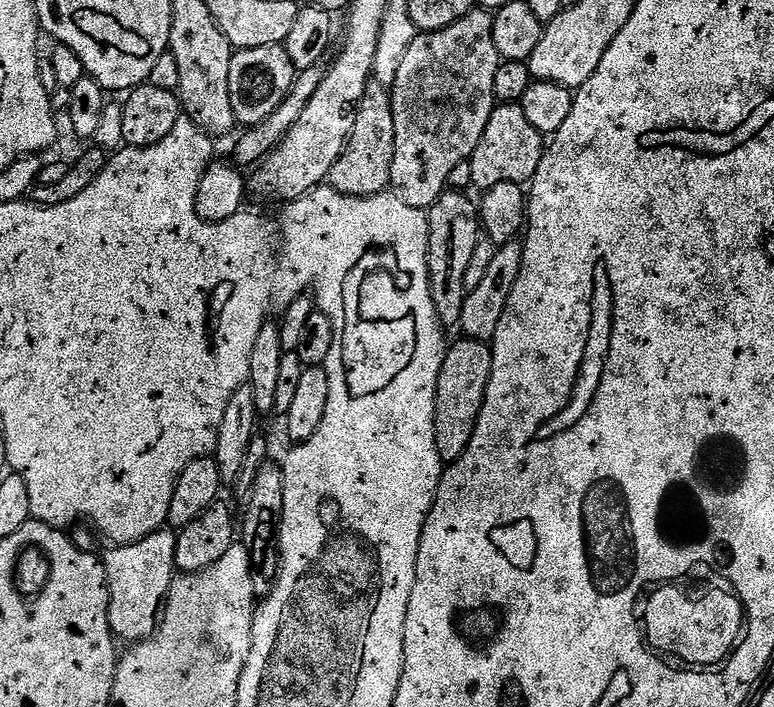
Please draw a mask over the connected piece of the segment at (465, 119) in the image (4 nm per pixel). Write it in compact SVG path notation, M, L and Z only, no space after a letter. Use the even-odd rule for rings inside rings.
M473 10L458 22L451 24L449 28L417 35L412 41L410 50L406 50L406 58L402 58L402 66L398 66L398 78L394 78L394 82L390 86L392 109L394 110L394 162L390 162L390 178L395 195L402 197L410 206L425 210L431 208L434 201L449 187L454 174L454 166L469 163L478 142L482 142L486 122L490 122L490 114L495 110L498 103L494 94L494 74L498 74L498 66L502 62L498 50L494 46L493 19L493 13L487 10Z

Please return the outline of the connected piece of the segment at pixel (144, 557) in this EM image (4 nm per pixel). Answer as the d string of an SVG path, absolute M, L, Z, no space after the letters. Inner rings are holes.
M163 528L135 543L112 546L106 554L103 553L111 590L108 617L113 633L121 641L143 640L156 627L164 599L176 577L176 550L177 533Z

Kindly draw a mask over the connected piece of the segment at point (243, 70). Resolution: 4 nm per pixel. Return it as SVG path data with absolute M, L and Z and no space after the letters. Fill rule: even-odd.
M284 46L245 48L237 51L230 62L230 106L236 115L237 125L251 126L262 123L292 93L292 84L298 73L290 62Z

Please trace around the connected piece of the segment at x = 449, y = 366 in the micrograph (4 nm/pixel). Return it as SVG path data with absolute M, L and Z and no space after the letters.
M460 338L457 344L453 343L444 353L444 365L436 391L436 441L445 461L458 459L466 450L482 410L491 369L492 349L485 341Z

